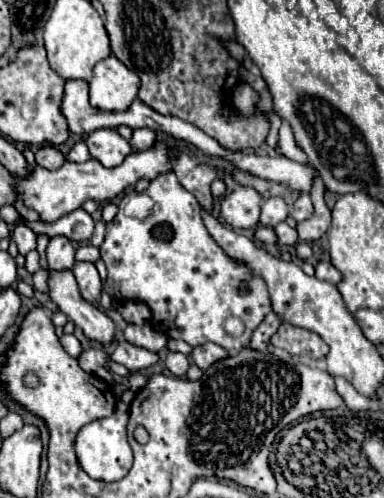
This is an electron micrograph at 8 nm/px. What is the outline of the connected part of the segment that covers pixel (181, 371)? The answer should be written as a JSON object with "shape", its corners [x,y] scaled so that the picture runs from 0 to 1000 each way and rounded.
{"shape":[[[438,707],[427,727],[432,727],[432,739],[438,739],[453,755],[469,755],[469,759],[484,755],[484,743],[490,743],[490,735],[495,735],[490,715],[479,715],[479,711],[469,711],[469,707]]]}

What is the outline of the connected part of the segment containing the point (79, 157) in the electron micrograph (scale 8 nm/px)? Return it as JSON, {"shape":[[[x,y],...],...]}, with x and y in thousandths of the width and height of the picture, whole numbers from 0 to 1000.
{"shape":[[[203,281],[172,317],[188,321],[188,325],[224,325],[234,317],[234,305],[229,305],[224,285],[219,281]]]}

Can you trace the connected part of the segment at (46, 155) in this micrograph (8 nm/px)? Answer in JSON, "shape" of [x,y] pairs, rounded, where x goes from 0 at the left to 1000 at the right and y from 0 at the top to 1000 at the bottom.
{"shape":[[[109,293],[94,301],[94,329],[125,341],[146,341],[167,329],[167,309],[146,293]]]}

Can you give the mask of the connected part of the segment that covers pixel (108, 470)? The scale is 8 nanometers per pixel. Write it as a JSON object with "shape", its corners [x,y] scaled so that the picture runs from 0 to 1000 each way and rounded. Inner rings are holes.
{"shape":[[[307,807],[292,835],[224,851],[193,884],[193,904],[203,916],[208,940],[245,964],[297,968],[297,956],[323,956],[323,944],[344,936],[344,900],[328,884],[328,847],[333,847],[333,815]]]}

